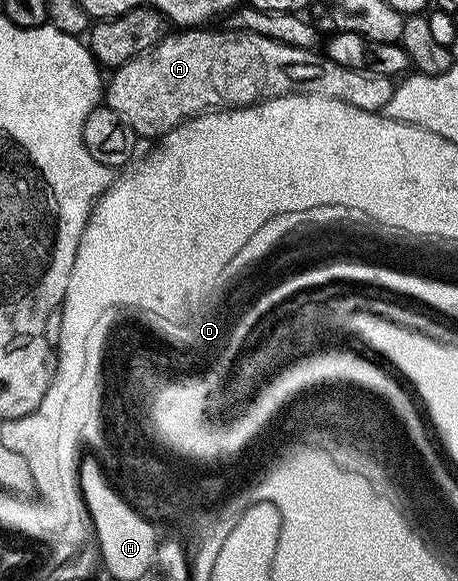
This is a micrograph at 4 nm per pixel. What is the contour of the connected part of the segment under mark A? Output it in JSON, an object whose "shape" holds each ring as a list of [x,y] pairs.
{"shape":[[[211,30],[176,31],[153,50],[114,69],[115,77],[110,77],[105,88],[106,107],[121,114],[144,141],[158,141],[188,120],[212,110],[253,108],[266,100],[296,94],[327,96],[362,112],[372,111],[373,78],[369,74],[345,70],[345,66],[337,66],[318,51],[285,46],[261,34],[207,31]]]}

